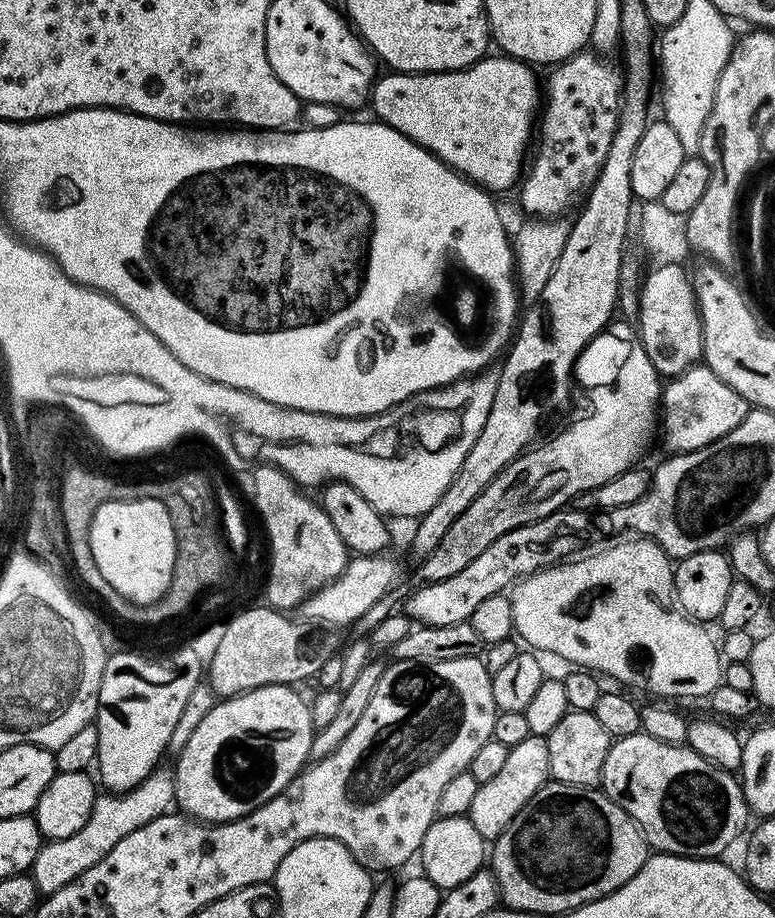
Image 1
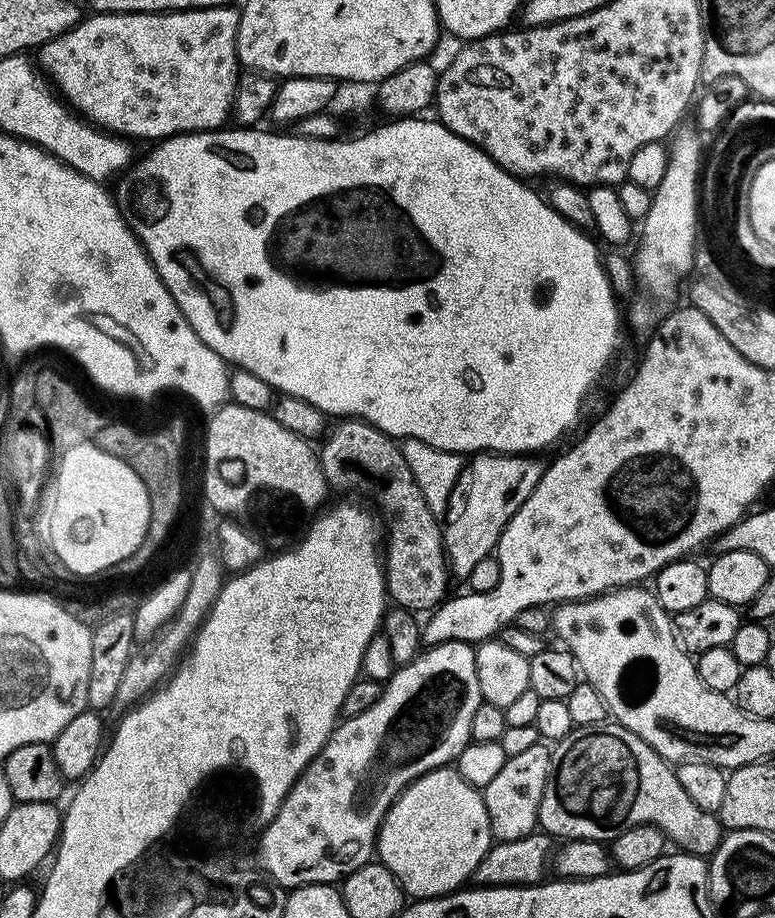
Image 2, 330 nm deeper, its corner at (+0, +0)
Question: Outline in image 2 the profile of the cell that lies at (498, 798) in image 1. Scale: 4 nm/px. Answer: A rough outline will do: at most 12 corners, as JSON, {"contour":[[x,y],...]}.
{"contour":[[552,748],[510,756],[482,789],[496,840],[537,831]]}

